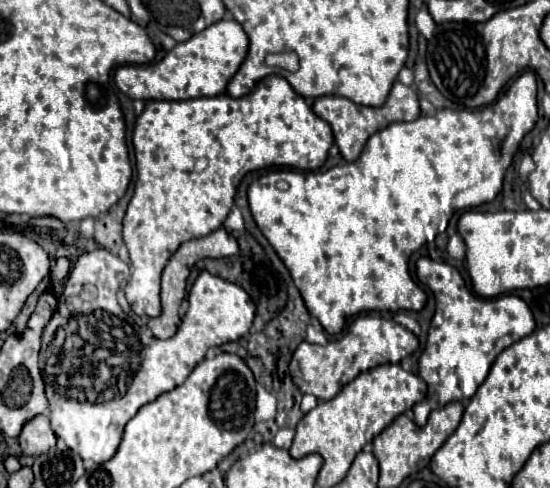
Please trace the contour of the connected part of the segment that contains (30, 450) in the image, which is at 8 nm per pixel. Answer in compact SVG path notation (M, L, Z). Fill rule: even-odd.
M38 415L30 423L24 425L18 441L20 441L20 447L22 447L24 455L38 457L38 455L50 451L56 445L56 435L50 429L48 417L46 415Z

